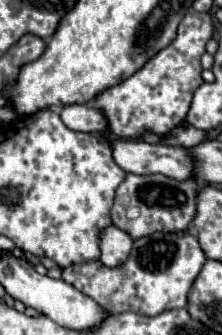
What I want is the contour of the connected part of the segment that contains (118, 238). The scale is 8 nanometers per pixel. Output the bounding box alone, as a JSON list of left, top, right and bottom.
[99,226,133,268]

